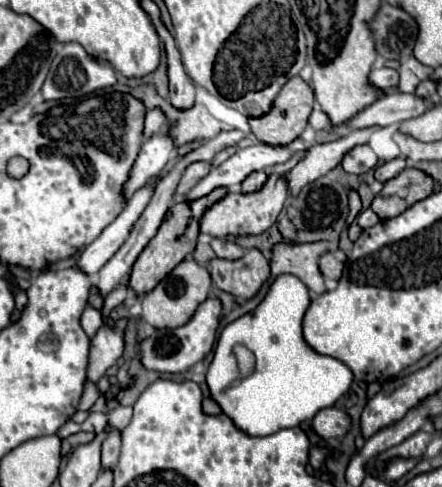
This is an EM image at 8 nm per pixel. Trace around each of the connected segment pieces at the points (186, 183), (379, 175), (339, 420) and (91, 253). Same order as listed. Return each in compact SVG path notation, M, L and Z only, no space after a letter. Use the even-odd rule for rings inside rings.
M195 161L195 163L191 163L191 165L183 171L183 175L181 175L181 181L179 181L179 185L177 185L177 193L179 193L179 195L187 193L199 179L203 179L203 177L209 173L209 169L211 169L211 163L209 163L209 161Z
M395 157L395 159L391 159L391 161L387 161L387 163L383 163L383 165L377 167L375 179L381 181L381 183L385 183L387 179L395 177L395 175L397 175L399 171L403 171L403 169L405 169L405 159L403 159L403 157Z
M327 407L327 409L321 409L313 417L311 429L321 439L333 439L333 437L343 437L347 433L349 425L351 425L351 419L343 411L335 409L335 407Z
M155 177L155 181L151 181L151 185L145 185L143 189L139 189L139 193L135 193L135 197L131 197L131 201L127 201L127 207L121 211L121 215L109 227L105 227L103 233L91 245L87 245L81 251L81 255L77 259L77 267L81 271L95 275L115 255L115 251L129 237L135 221L141 217L141 213L149 205L157 183L159 183L159 177Z

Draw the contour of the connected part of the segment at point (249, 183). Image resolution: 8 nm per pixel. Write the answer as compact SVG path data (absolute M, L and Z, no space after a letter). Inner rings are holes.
M255 171L251 173L245 181L243 181L243 193L251 193L251 191L259 191L263 187L263 183L267 181L267 175L263 171Z

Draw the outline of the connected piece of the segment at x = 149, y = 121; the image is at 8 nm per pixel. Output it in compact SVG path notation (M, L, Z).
M159 107L149 109L145 115L145 137L159 133L159 129L163 127L163 121L165 121L165 117L163 117L163 111Z

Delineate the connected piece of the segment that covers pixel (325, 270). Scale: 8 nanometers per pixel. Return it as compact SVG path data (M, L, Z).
M335 249L335 251L327 251L321 255L319 259L319 269L325 277L331 277L331 279L339 279L341 277L341 271L343 271L343 265L345 265L345 253L341 249Z

